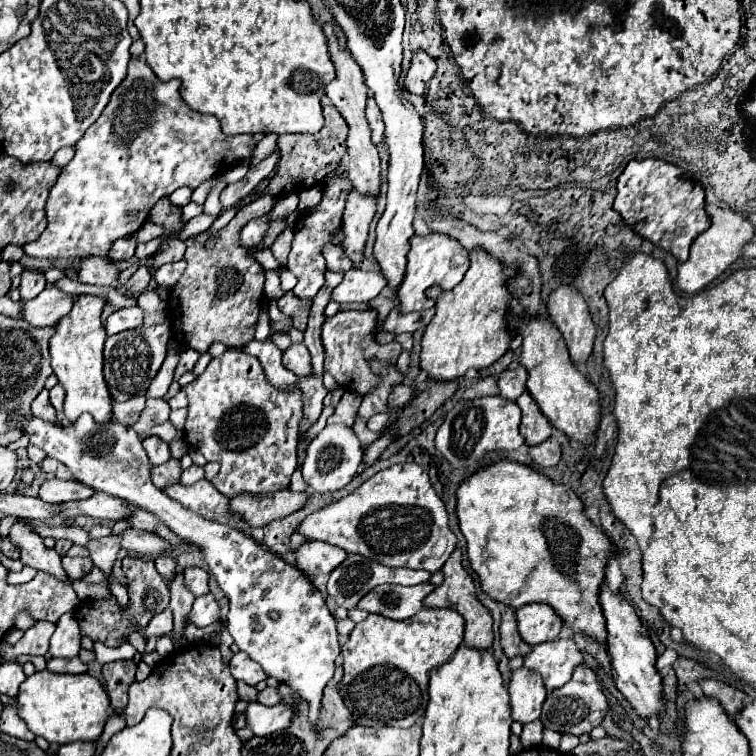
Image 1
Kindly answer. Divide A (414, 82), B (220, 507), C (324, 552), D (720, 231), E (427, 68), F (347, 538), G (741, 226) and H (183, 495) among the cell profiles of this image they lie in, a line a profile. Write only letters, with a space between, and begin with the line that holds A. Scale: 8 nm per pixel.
A E
B H
C
D G
F

